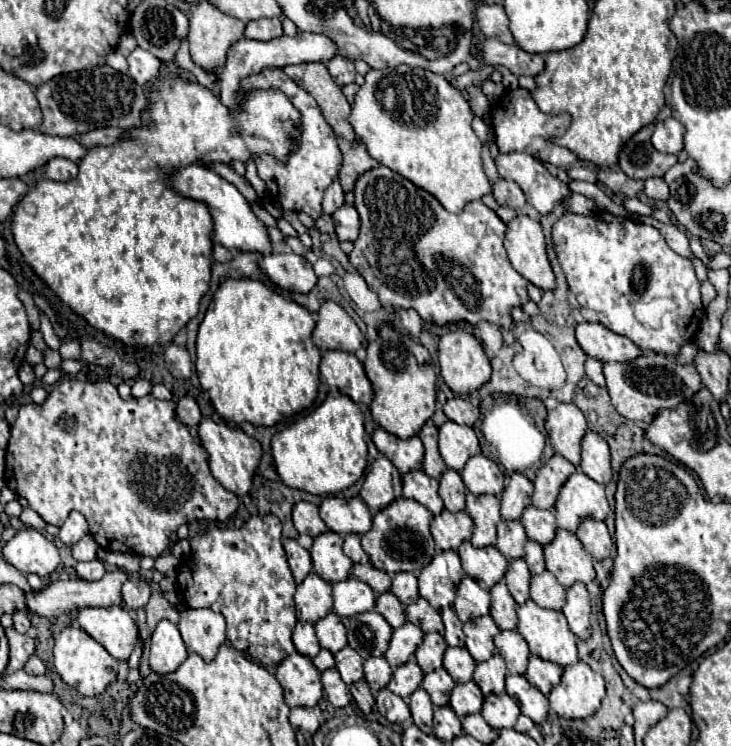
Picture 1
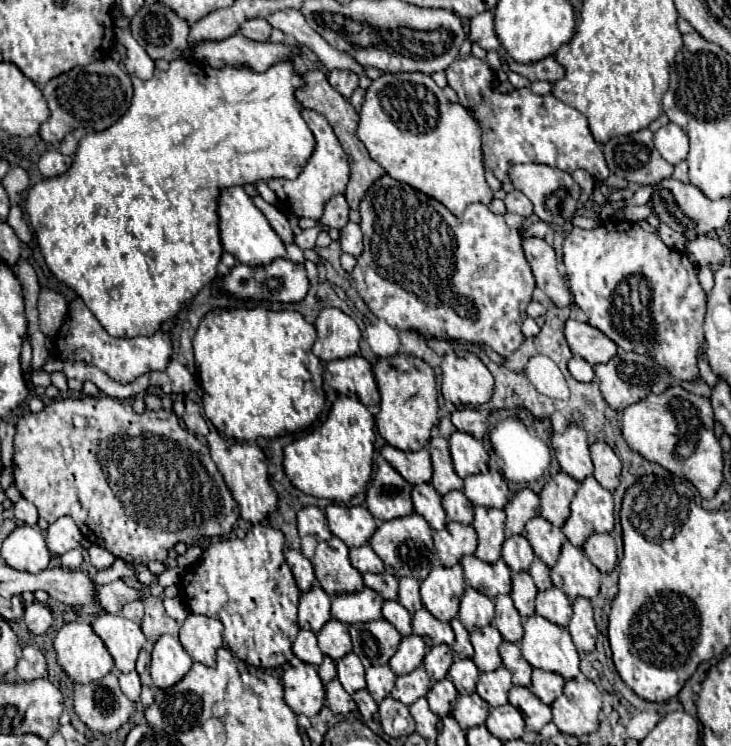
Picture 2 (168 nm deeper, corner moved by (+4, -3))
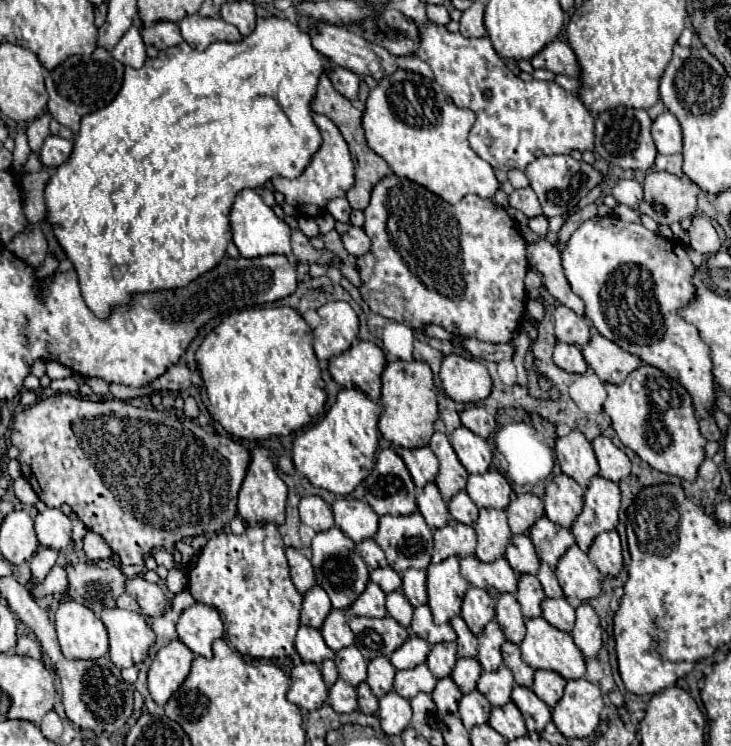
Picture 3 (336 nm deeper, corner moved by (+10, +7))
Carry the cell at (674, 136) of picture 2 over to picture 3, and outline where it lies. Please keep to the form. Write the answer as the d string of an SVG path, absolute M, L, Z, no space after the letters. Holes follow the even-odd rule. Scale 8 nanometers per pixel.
M665 110L651 126L651 134L659 154L677 154L681 152L681 126L677 118Z

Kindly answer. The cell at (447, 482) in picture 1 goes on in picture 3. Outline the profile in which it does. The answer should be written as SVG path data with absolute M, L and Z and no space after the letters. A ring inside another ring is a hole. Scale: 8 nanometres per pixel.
M465 490L457 492L457 494L449 500L447 508L449 508L449 514L451 514L457 522L463 522L463 524L469 524L469 526L471 526L473 520L477 520L479 508L473 504L473 500L469 498L469 494L467 494Z

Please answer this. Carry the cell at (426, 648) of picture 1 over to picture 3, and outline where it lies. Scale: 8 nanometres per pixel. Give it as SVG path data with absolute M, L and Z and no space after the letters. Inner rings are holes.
M439 642L431 646L427 656L427 666L437 678L445 678L451 674L451 668L457 658L457 644L455 642Z

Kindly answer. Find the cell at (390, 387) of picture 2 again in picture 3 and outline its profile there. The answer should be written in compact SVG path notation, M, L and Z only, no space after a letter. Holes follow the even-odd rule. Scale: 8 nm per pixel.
M387 360L385 370L381 374L381 406L383 414L379 416L379 430L385 440L393 442L401 448L421 448L429 444L429 436L433 434L433 422L437 420L437 396L435 396L435 384L433 374L427 362L421 360Z

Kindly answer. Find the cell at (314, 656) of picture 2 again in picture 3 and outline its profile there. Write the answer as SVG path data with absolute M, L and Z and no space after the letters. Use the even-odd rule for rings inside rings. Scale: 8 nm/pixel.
M299 626L295 636L295 650L303 658L303 662L313 662L313 664L321 664L323 660L335 656L335 652L323 642L321 632L311 626Z

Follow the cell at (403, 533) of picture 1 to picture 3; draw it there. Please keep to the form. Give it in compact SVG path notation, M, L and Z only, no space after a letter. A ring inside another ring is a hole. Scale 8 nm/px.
M419 512L407 516L381 516L379 530L373 538L387 556L389 566L395 572L405 572L407 568L427 568L431 564L431 550L433 550L433 534L425 524L425 518Z

